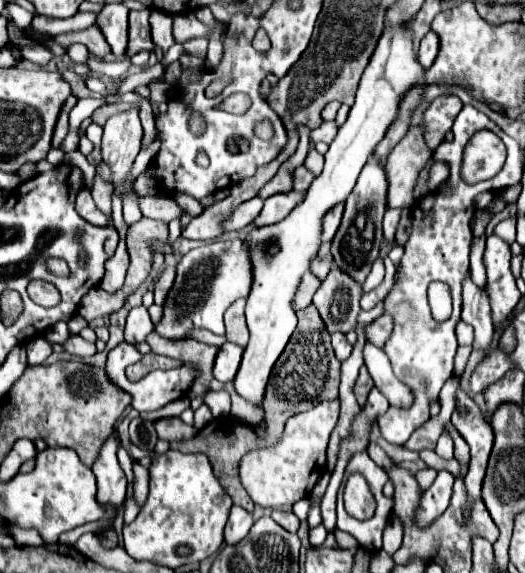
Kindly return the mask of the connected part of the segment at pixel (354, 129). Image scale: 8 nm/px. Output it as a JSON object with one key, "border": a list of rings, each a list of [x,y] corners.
{"border":[[[412,20],[400,26],[384,28],[376,50],[362,74],[356,102],[350,108],[348,120],[340,126],[336,138],[332,140],[328,152],[324,154],[324,170],[310,184],[304,200],[278,224],[252,228],[244,238],[244,248],[252,264],[252,290],[246,302],[246,322],[250,330],[250,342],[244,350],[240,370],[234,380],[236,392],[260,404],[264,398],[264,388],[272,372],[274,362],[288,344],[292,332],[296,330],[298,318],[294,310],[294,296],[298,292],[302,276],[310,270],[322,244],[322,222],[324,216],[336,206],[346,202],[352,192],[360,170],[366,160],[374,154],[374,148],[384,138],[392,122],[398,118],[400,104],[408,90],[416,84],[426,82],[426,70],[418,64],[414,56],[414,30]]]}

